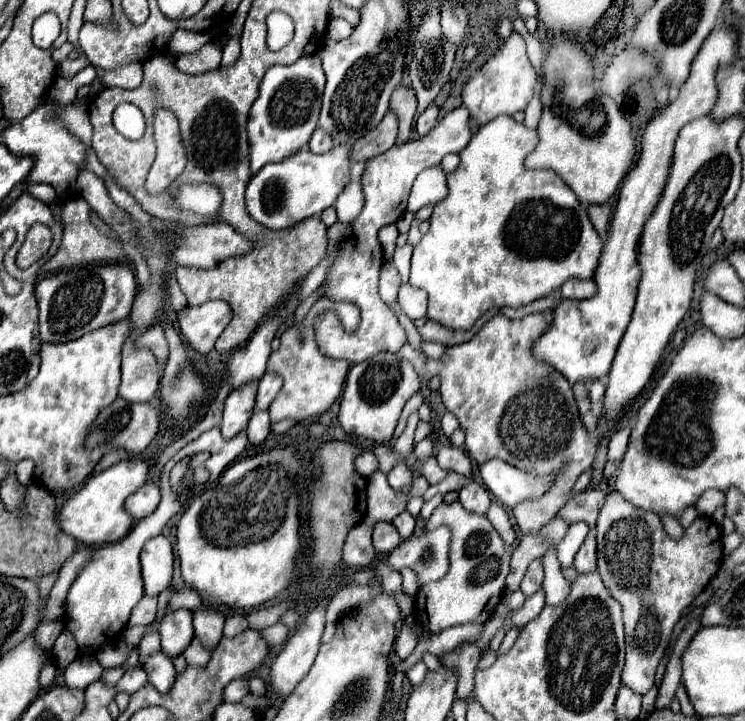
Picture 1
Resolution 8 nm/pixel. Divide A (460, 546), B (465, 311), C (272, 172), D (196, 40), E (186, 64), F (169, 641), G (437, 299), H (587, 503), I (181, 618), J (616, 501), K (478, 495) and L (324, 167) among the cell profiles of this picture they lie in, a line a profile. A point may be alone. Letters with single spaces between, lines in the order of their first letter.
A
B G
C L
D
E
F I
H
J
K

